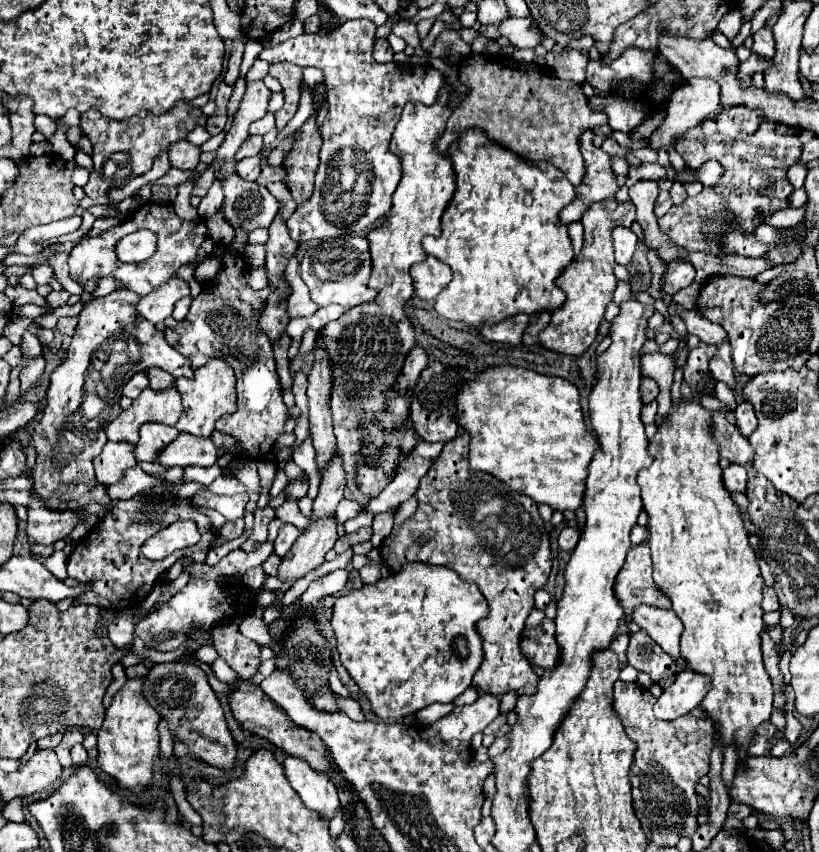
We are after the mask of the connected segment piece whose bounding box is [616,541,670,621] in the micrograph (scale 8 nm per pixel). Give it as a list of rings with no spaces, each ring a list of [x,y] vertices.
[[[648,541],[634,545],[634,549],[628,551],[626,563],[616,577],[616,597],[620,599],[626,611],[626,621],[630,621],[632,609],[642,603],[670,609],[668,597],[656,591],[656,581],[652,579],[652,559],[648,551]]]

